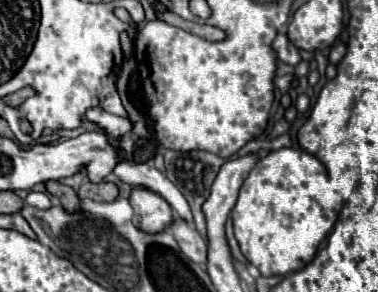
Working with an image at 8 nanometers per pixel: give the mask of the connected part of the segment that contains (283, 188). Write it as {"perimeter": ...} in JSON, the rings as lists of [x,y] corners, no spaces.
{"perimeter":[[[295,148],[271,150],[249,172],[247,180],[241,186],[237,204],[231,210],[235,238],[241,246],[243,256],[253,266],[257,266],[263,276],[285,276],[289,272],[295,272],[307,266],[315,258],[319,246],[329,236],[341,206],[343,206],[341,192],[331,184],[325,166],[313,154],[305,150],[295,150]]]}

